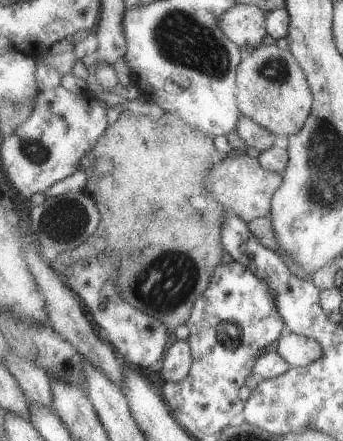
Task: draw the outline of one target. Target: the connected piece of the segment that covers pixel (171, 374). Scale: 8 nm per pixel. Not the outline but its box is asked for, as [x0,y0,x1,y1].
[160,340,193,381]

